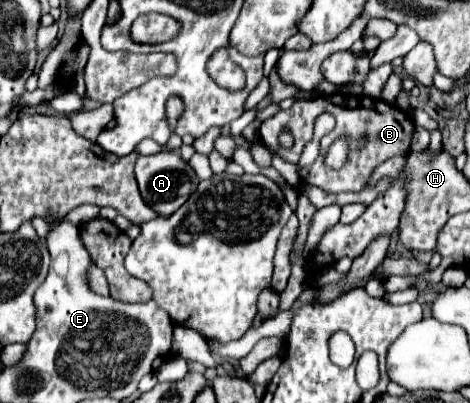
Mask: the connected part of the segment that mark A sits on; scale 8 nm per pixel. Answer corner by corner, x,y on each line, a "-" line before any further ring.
173,150
159,152
153,156
139,156
135,162
135,176
137,176
143,200
161,216
173,214
183,202
187,202
189,194
193,194
193,190
197,190
197,184
199,184
199,178
195,170
189,166
189,162
183,160

